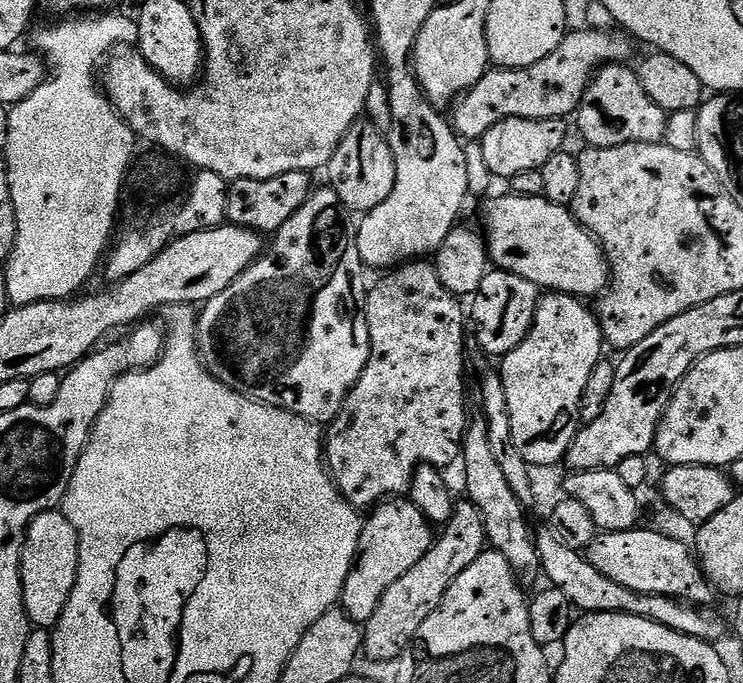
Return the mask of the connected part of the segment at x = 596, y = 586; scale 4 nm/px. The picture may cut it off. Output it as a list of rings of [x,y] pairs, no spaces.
[[[549,527],[535,533],[536,549],[538,550],[540,567],[545,579],[565,594],[573,609],[587,614],[590,612],[625,612],[634,618],[646,618],[650,622],[658,622],[658,626],[667,626],[687,636],[699,640],[717,642],[724,636],[724,624],[708,610],[701,610],[687,602],[672,599],[670,596],[651,596],[638,594],[634,590],[626,590],[626,586],[618,586],[618,582],[610,582],[600,571],[595,570],[587,557],[577,549],[566,547]]]

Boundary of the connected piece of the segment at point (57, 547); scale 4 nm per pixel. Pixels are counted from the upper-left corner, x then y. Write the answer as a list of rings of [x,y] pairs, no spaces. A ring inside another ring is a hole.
[[[53,510],[38,514],[32,520],[20,555],[22,598],[26,606],[28,623],[36,630],[55,629],[70,602],[74,582],[80,565],[80,536],[63,511]]]

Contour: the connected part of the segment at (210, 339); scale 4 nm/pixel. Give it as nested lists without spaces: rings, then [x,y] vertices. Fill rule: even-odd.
[[[330,186],[317,187],[306,203],[292,215],[290,222],[283,224],[271,237],[272,244],[270,240],[266,251],[246,271],[238,274],[238,278],[234,278],[234,282],[230,282],[230,286],[226,286],[226,290],[222,290],[222,294],[210,298],[208,303],[203,305],[198,316],[196,343],[200,359],[203,360],[210,375],[221,380],[226,386],[230,386],[230,390],[249,396],[251,400],[257,400],[259,404],[293,412],[296,416],[311,420],[317,426],[327,426],[337,419],[344,411],[344,404],[352,392],[352,387],[358,382],[358,378],[370,358],[370,326],[366,322],[366,302],[370,284],[369,281],[364,281],[366,269],[358,254],[357,231],[353,213],[344,207],[336,191]]]

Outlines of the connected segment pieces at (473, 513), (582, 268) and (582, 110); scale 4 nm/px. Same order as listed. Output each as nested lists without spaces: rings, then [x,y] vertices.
[[[467,498],[457,503],[452,519],[441,532],[444,533],[441,536],[439,533],[422,562],[418,562],[414,570],[406,570],[406,574],[402,574],[402,578],[398,578],[398,582],[394,582],[394,586],[382,594],[378,610],[374,610],[367,624],[363,625],[362,652],[369,661],[399,661],[418,634],[418,626],[422,626],[430,614],[434,614],[454,578],[458,578],[458,574],[462,574],[462,570],[466,570],[466,566],[470,566],[470,562],[474,562],[474,558],[478,558],[488,544],[480,509],[475,508]]]
[[[507,194],[492,200],[484,208],[483,235],[488,242],[489,261],[501,272],[512,272],[516,276],[534,282],[537,288],[549,293],[563,292],[565,296],[577,298],[599,297],[610,283],[608,259],[604,256],[594,237],[576,221],[568,208],[558,206],[542,196],[517,196]]]
[[[607,64],[592,78],[574,121],[584,135],[584,144],[594,148],[613,148],[623,144],[658,144],[666,134],[669,113],[664,112],[642,90],[635,71],[624,64]]]

